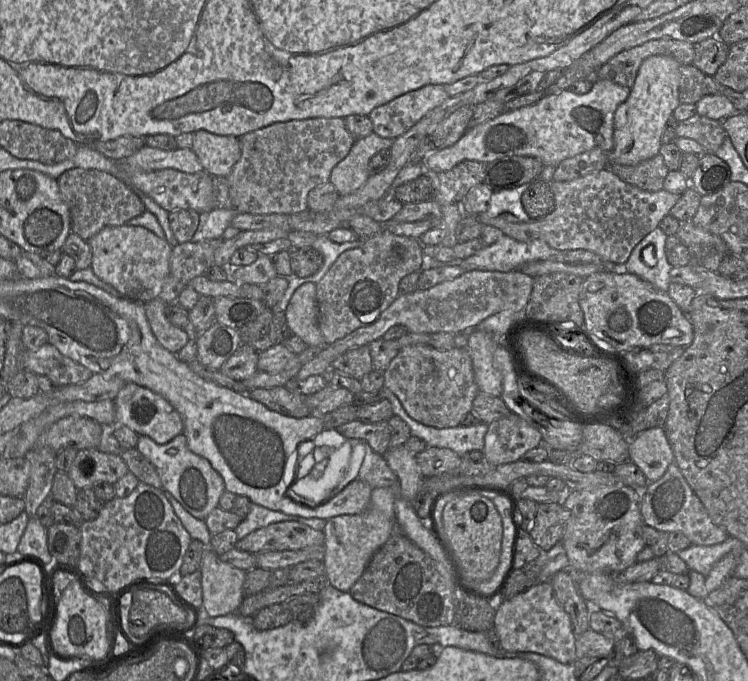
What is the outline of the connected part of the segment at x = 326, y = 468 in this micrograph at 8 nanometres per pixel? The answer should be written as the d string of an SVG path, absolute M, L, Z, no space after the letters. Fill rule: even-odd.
M324 429L322 432L317 434L314 438L311 440L307 440L304 442L301 442L298 446L298 462L297 462L297 471L296 471L296 476L294 482L291 484L289 490L288 490L288 496L293 499L296 502L299 503L304 503L307 504L308 500L313 501L314 503L322 503L321 505L318 506L323 506L326 505L333 496L341 492L350 482L358 479L362 480L366 483L368 483L373 489L374 488L381 488L381 487L391 487L391 488L396 488L397 486L397 476L396 474L391 470L391 468L388 466L387 462L384 459L384 456L379 455L375 453L370 446L365 443L362 440L357 440L357 439L350 439L342 436L337 432L337 430L327 430Z

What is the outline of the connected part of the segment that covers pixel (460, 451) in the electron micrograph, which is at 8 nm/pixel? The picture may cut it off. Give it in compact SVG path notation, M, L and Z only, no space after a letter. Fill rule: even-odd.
M383 387L379 393L381 398L390 402L393 414L400 417L409 426L411 436L423 440L427 447L448 448L460 457L473 450L482 451L488 429L487 424L479 422L469 427L459 425L443 429L425 426L406 413L399 399L389 389Z

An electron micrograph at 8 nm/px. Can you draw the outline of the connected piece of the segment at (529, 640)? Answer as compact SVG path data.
M550 581L496 603L493 628L499 635L503 652L533 652L563 664L573 664L576 659L576 636L572 622L555 598Z

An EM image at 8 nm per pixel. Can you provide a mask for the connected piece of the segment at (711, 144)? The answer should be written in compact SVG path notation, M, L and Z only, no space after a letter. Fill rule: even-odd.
M695 113L692 117L678 122L676 137L690 138L697 141L704 154L715 154L723 144L726 133L722 121L713 120Z

